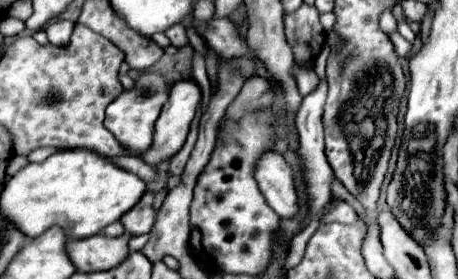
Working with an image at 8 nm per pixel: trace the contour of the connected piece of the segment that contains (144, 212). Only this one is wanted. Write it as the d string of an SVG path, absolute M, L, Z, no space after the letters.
M149 190L141 198L141 202L121 218L121 222L129 234L137 236L137 234L149 234L151 232L153 222L155 222L155 214L157 214L157 210L153 208L153 200L155 200L155 192Z

